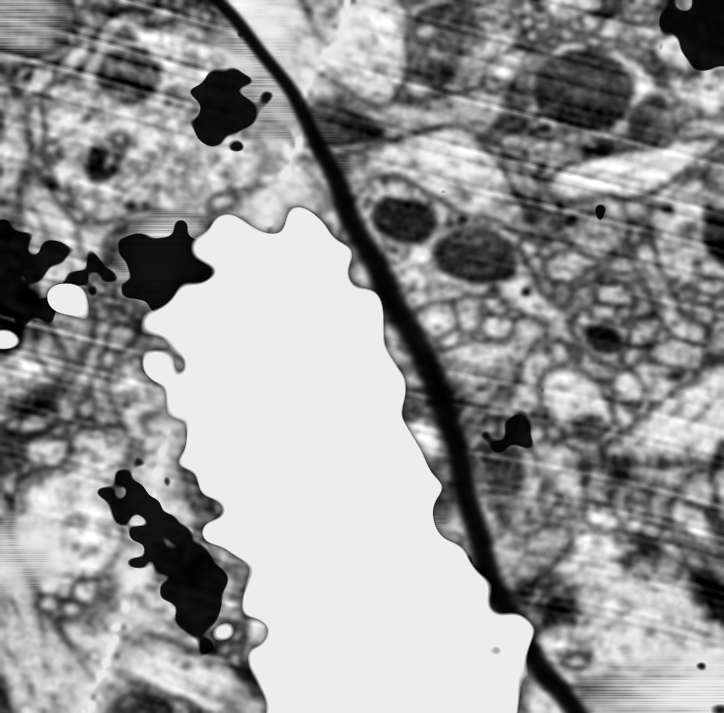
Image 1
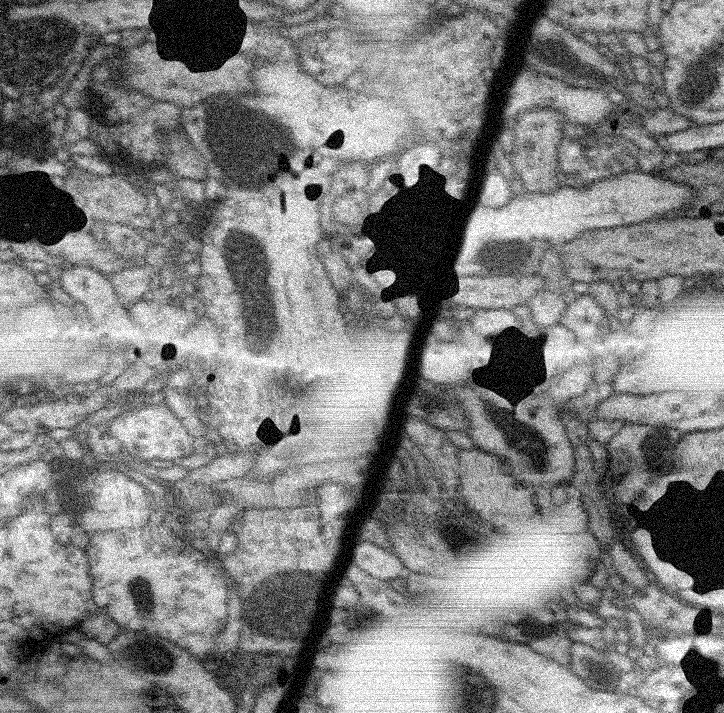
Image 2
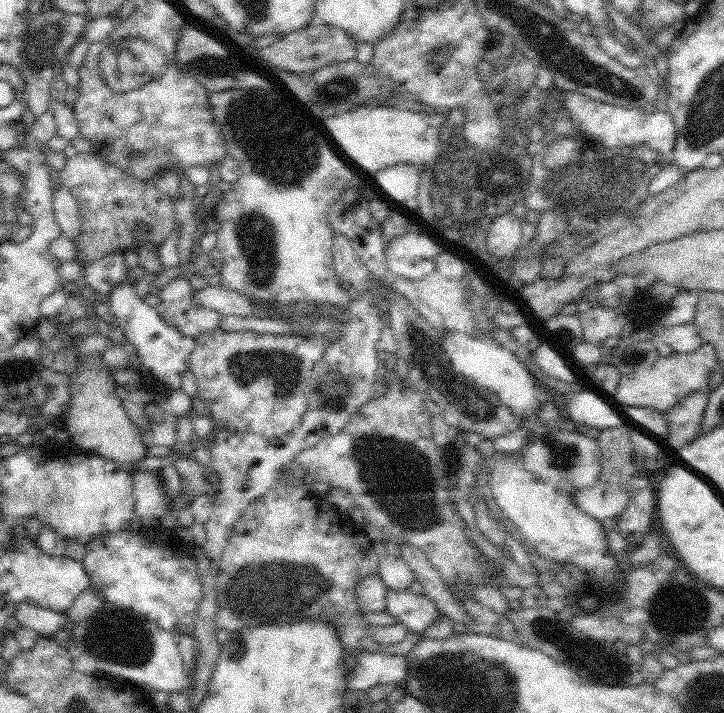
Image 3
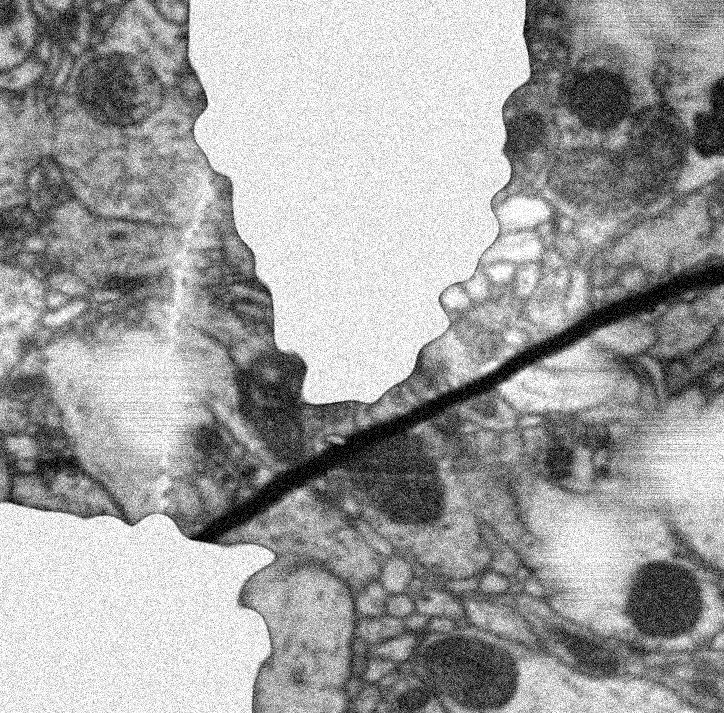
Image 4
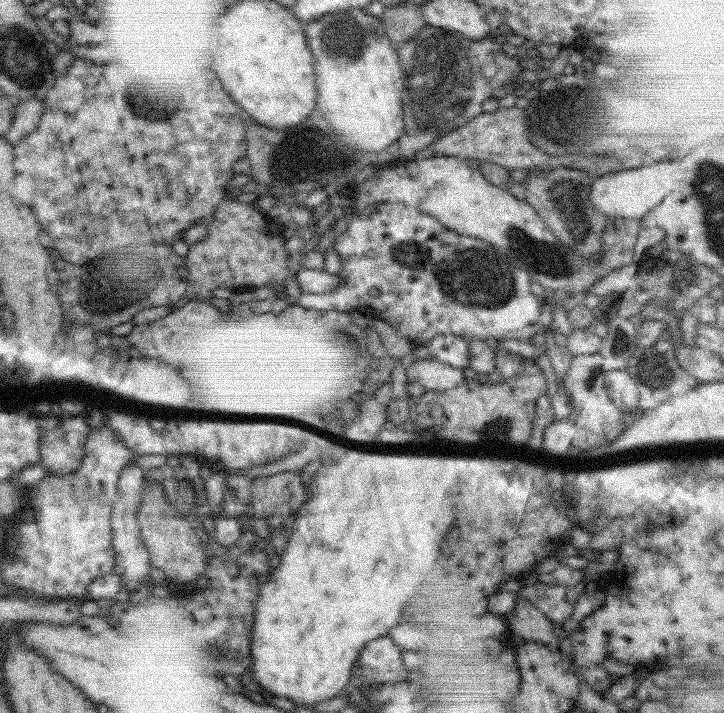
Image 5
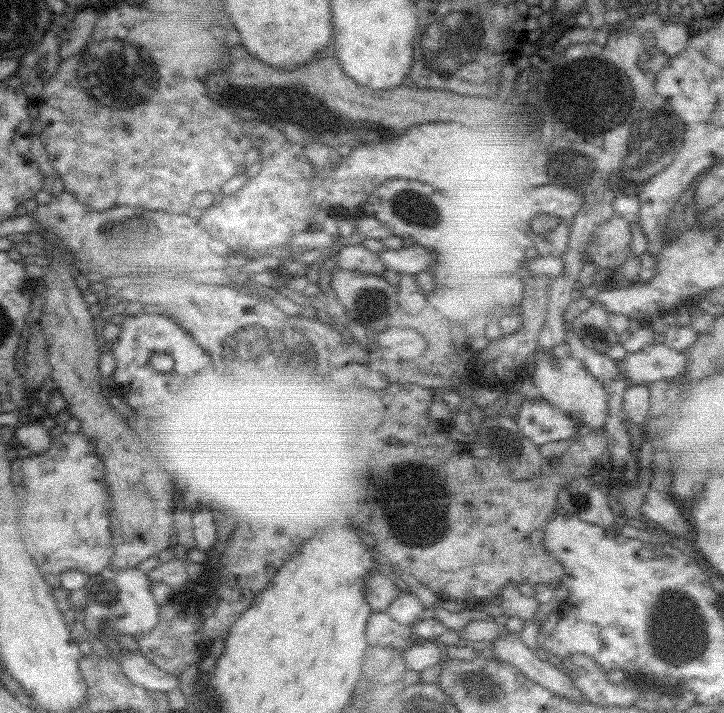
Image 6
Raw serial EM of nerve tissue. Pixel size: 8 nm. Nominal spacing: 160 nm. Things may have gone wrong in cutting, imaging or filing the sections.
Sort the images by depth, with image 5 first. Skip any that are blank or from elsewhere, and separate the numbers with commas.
5, 1, 6, 4, 3, 2

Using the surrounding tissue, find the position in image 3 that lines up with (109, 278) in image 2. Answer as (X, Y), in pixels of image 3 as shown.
(119, 264)

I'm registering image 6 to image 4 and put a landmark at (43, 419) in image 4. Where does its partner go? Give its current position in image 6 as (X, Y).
(41, 402)

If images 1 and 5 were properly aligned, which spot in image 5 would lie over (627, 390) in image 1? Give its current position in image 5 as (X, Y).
(626, 395)

